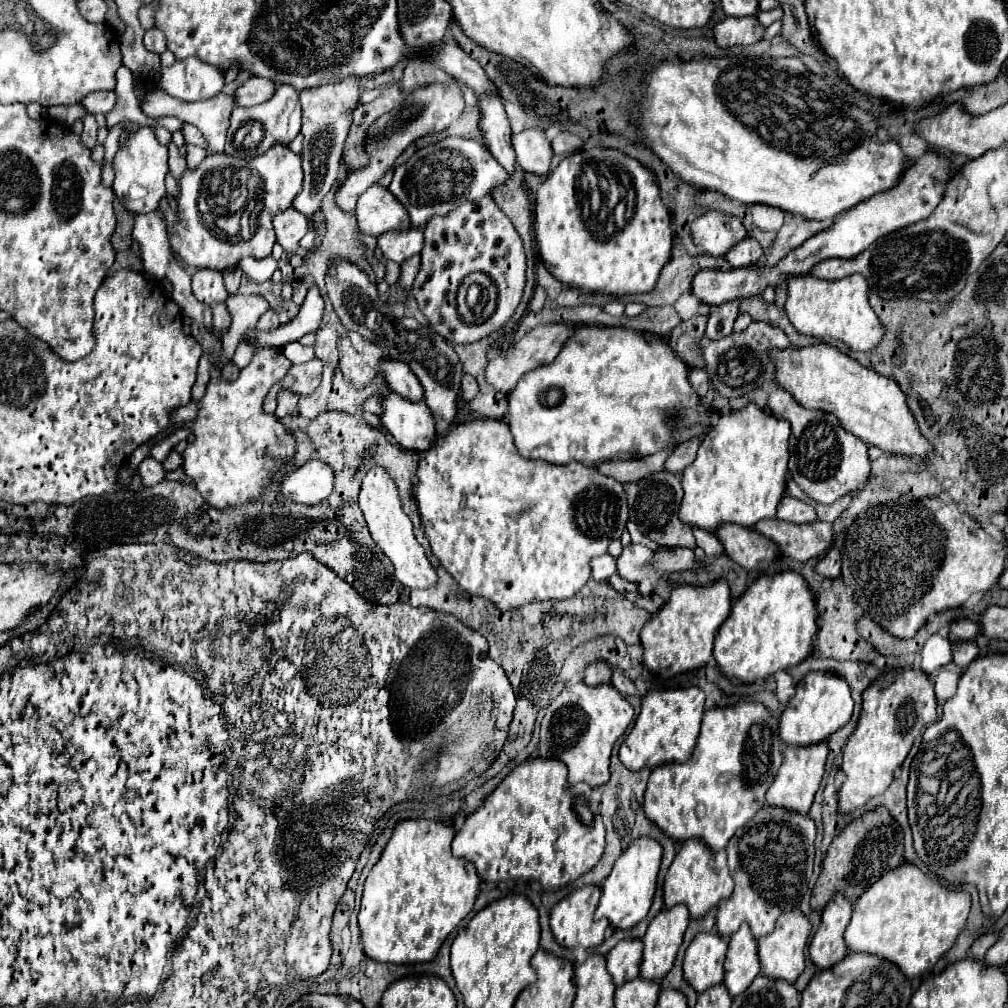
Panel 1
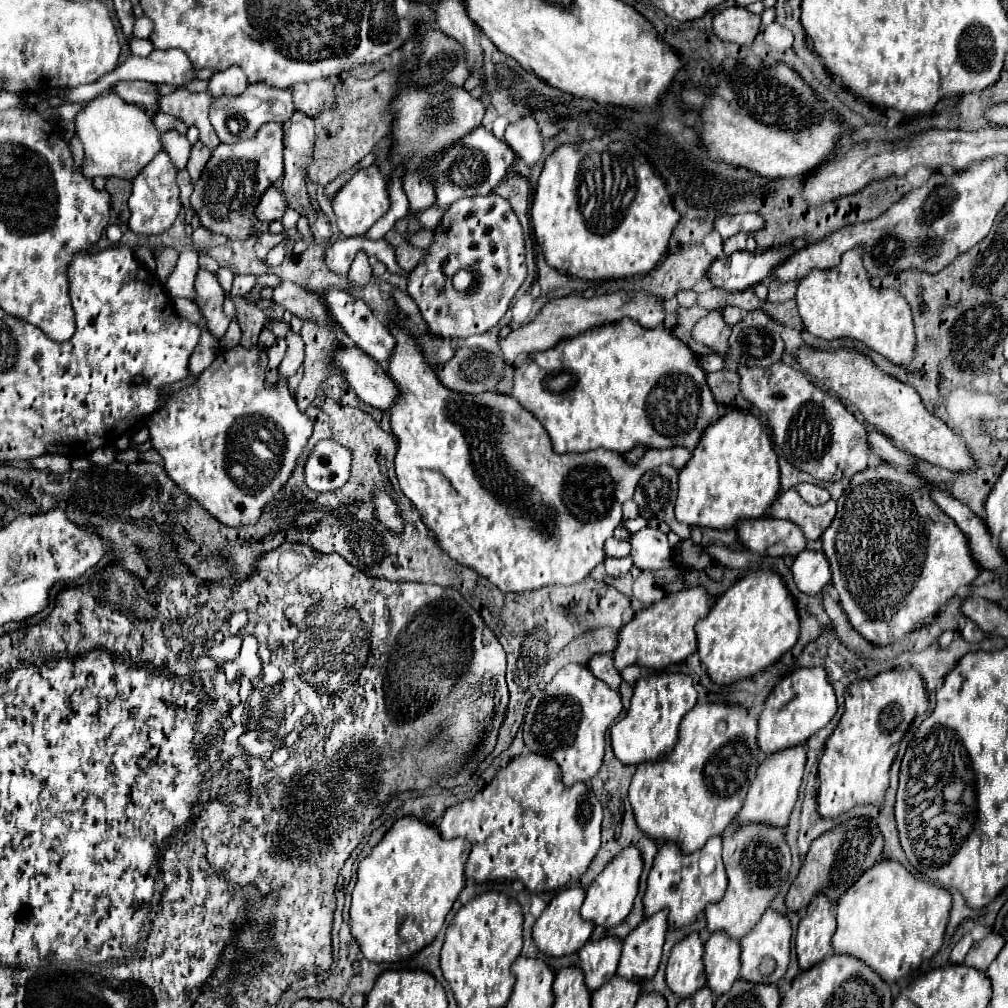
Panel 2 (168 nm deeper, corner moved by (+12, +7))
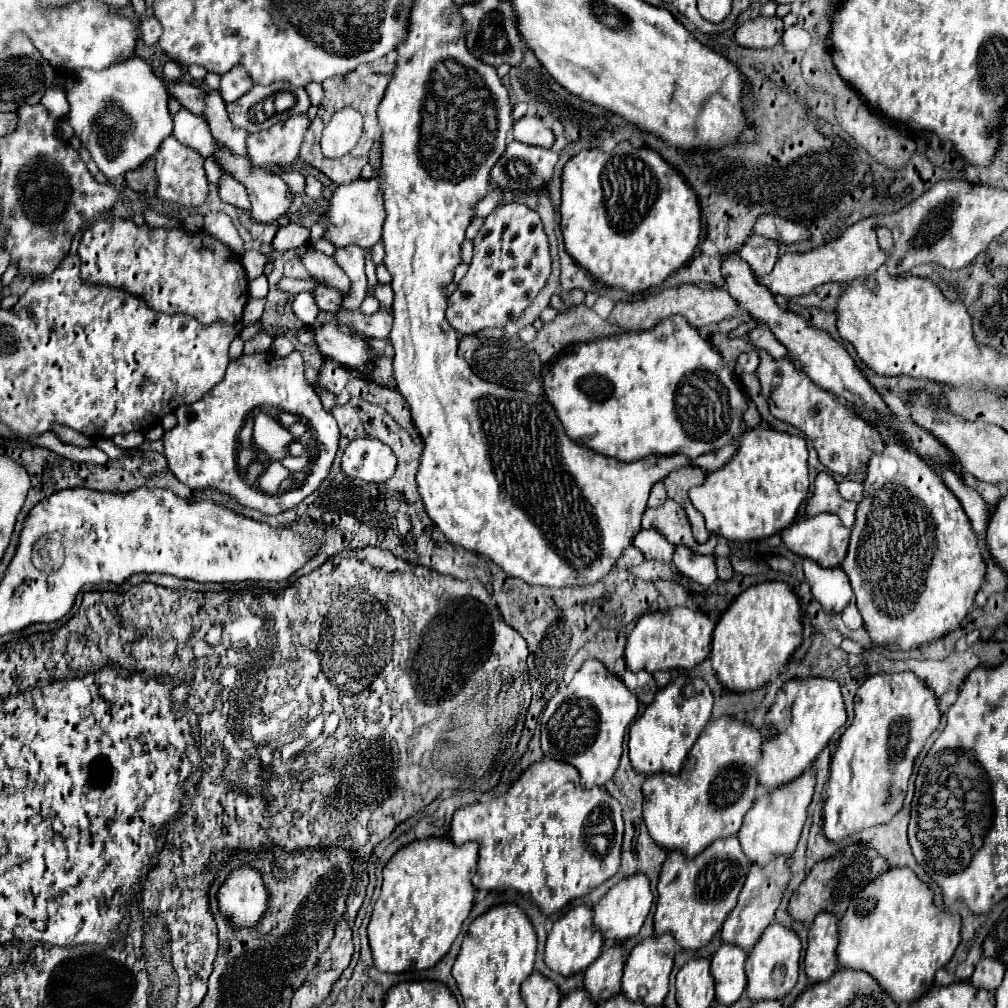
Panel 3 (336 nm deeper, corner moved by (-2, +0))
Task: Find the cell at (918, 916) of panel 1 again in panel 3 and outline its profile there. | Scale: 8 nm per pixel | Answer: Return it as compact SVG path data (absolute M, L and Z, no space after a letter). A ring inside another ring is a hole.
M908 867L890 869L880 877L876 877L876 881L872 881L860 893L860 897L852 901L852 905L840 919L838 923L840 943L836 955L842 967L866 971L868 975L876 977L880 987L884 987L884 991L888 991L888 995L896 1003L904 1003L904 1001L910 1003L920 999L924 993L928 993L928 989L934 985L934 973L952 959L960 943L960 925L962 921L959 915L942 913L934 905L932 889L924 881L920 881L912 869Z

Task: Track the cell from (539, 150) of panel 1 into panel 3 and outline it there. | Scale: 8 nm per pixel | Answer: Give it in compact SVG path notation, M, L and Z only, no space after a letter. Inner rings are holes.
M524 115L514 123L512 135L516 141L528 143L528 145L538 145L538 147L552 147L554 143L554 133L548 129L540 117L536 115Z

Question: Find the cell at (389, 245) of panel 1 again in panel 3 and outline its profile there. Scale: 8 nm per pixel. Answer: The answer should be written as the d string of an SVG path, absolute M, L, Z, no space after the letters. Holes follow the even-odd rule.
M492 189L480 203L478 203L478 213L476 217L488 217L496 207L500 207L504 203L504 195L500 189Z

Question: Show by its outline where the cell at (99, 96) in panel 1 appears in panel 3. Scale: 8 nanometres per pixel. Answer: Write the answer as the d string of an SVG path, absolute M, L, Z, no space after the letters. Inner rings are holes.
M174 81L168 85L170 95L174 95L182 107L186 107L188 111L192 111L194 115L202 115L204 113L204 97L208 95L202 87L194 85L194 83L184 83L184 81Z

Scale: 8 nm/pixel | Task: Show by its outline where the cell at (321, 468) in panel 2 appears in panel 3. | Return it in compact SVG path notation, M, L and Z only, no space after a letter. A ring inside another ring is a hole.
M354 439L342 455L342 471L348 479L384 483L396 471L396 455L378 439Z

